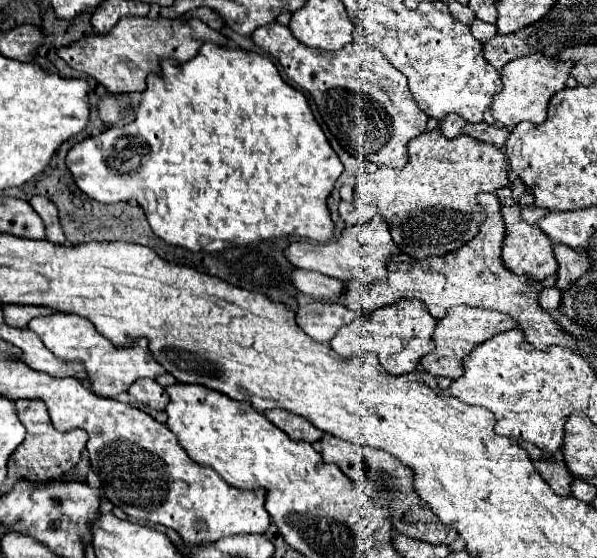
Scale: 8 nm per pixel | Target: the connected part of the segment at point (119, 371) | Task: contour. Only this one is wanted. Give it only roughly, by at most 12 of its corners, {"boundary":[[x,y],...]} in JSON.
{"boundary":[[73,313],[29,329],[53,355],[81,359],[107,399],[165,369],[147,339],[117,347]]}

